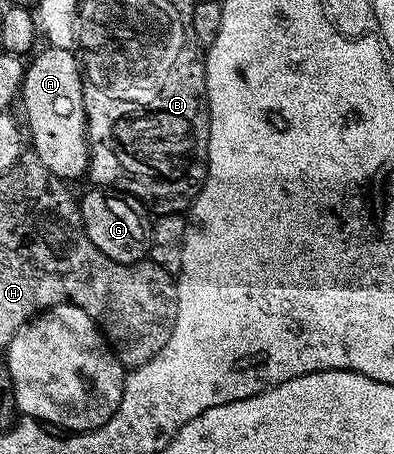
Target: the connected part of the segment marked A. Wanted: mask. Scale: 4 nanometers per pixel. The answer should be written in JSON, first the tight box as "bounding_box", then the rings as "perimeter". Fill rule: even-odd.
{"bounding_box":[20,49,89,179],"perimeter":[[[54,49],[34,52],[25,67],[25,78],[21,80],[20,104],[25,104],[27,137],[33,140],[32,152],[55,176],[62,179],[86,176],[89,168],[89,134],[85,131],[85,104],[81,82],[81,62],[73,49]]]}

